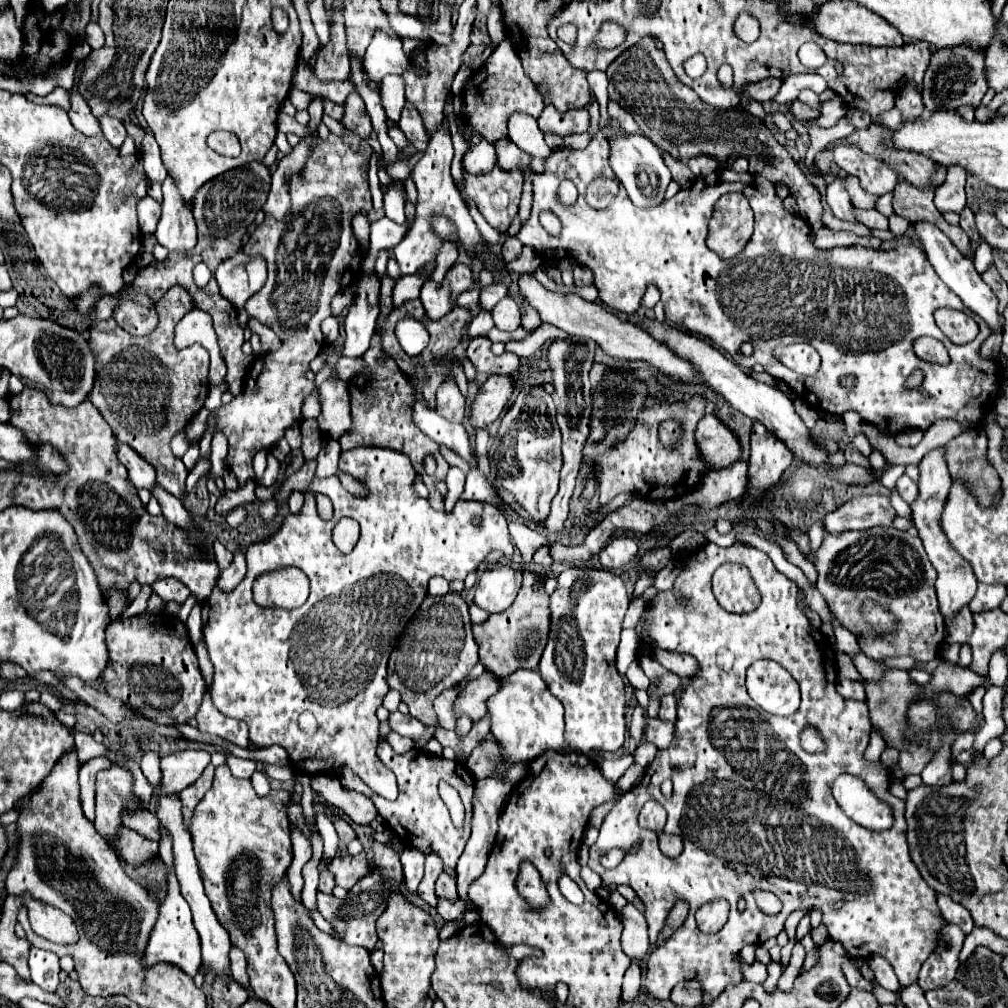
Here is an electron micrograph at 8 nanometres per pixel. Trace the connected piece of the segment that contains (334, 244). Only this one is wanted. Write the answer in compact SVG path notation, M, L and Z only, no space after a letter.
M329 135L327 141L319 141L319 145L313 149L309 161L305 167L291 177L289 193L291 193L291 209L285 215L283 221L275 221L273 217L265 217L263 225L255 229L255 233L249 237L247 245L243 247L249 255L265 255L269 261L269 277L267 283L257 295L245 303L245 309L251 317L259 319L263 325L269 325L283 341L283 347L273 353L265 353L251 363L243 393L235 397L229 405L221 405L217 411L217 429L221 429L227 435L229 441L229 455L225 459L227 467L235 473L239 485L243 485L247 479L253 479L253 457L261 449L271 449L279 439L283 439L285 431L289 427L295 427L303 421L303 401L313 393L315 383L311 383L305 373L309 371L309 361L317 357L319 351L323 351L325 337L321 333L321 323L331 315L329 303L333 295L355 281L361 265L361 251L359 243L351 233L351 217L359 213L361 209L371 211L371 193L369 193L369 161L371 161L373 149L371 145L357 137L337 137Z

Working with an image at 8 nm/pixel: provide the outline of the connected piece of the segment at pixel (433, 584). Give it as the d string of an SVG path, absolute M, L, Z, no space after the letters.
M433 577L433 579L429 581L429 595L441 597L441 595L445 595L445 593L449 593L449 583L447 583L443 577Z

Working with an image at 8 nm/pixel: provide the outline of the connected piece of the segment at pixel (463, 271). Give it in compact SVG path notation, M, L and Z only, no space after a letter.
M455 263L441 285L437 285L435 281L427 281L421 289L421 303L429 315L429 319L441 319L443 315L447 315L453 307L457 297L463 291L469 291L475 287L475 275L471 271L471 267L467 267L465 263Z

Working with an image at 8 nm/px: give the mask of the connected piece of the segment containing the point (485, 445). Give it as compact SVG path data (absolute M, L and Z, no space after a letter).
M477 429L477 437L475 437L475 455L489 455L491 449L491 435L489 429Z

